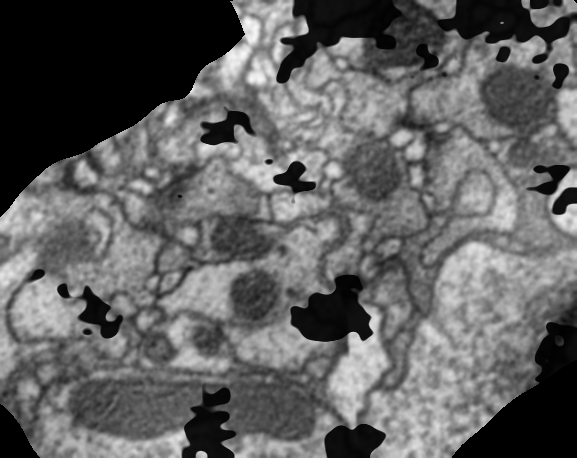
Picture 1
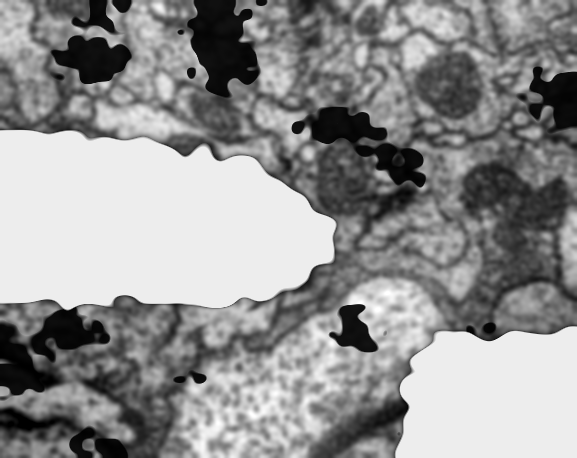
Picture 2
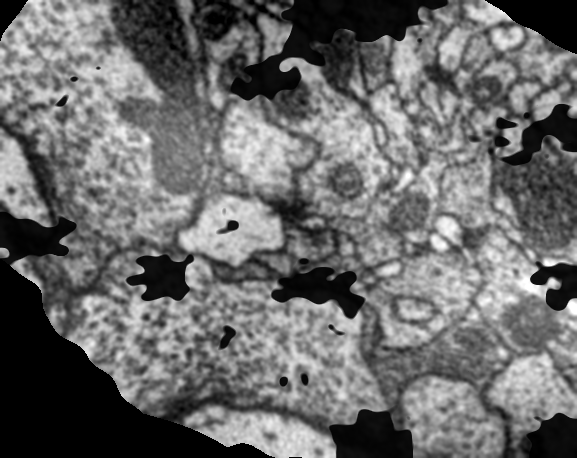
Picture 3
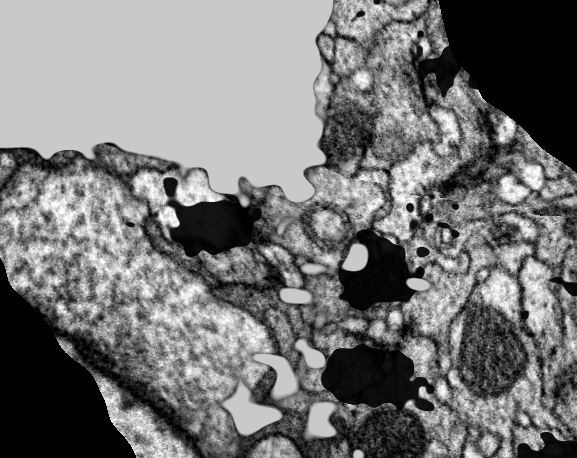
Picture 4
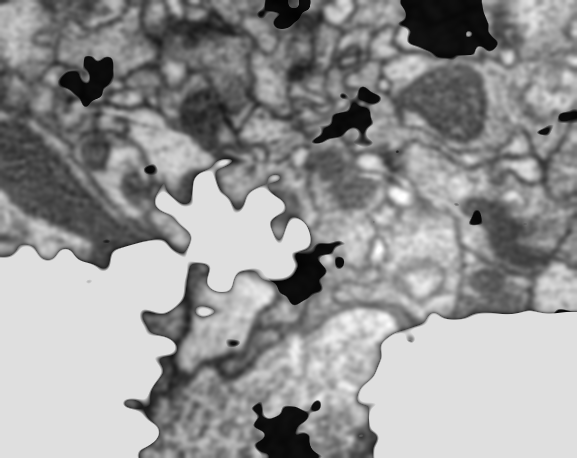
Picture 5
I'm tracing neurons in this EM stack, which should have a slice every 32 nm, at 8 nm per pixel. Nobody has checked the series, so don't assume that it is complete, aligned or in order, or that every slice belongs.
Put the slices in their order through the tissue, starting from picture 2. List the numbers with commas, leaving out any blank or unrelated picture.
2, 4, 1, 5, 3

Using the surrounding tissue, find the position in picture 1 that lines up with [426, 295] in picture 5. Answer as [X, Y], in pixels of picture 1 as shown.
[487, 202]

